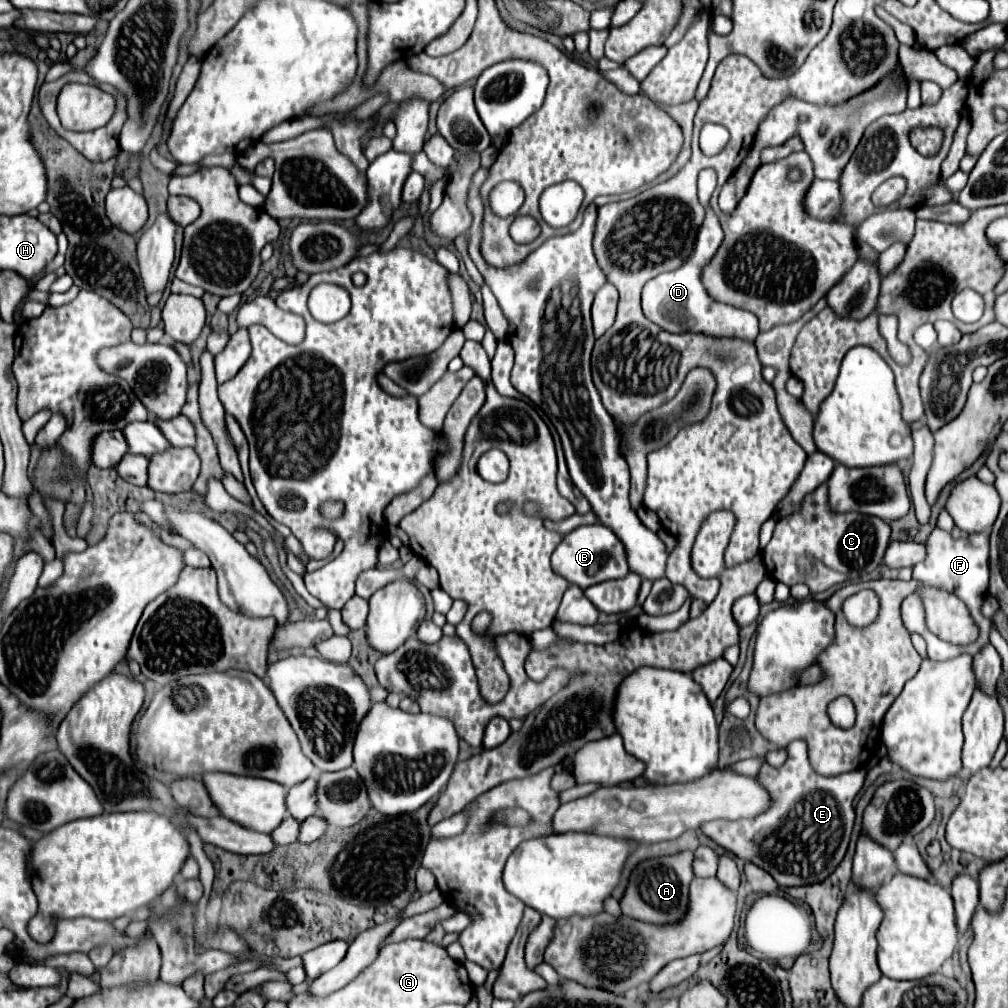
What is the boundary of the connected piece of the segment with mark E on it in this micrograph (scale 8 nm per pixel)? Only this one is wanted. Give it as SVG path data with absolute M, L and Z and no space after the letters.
M805 740L787 746L789 760L781 768L765 764L757 778L773 796L773 808L753 820L713 820L701 830L735 856L769 872L783 888L809 886L827 880L841 864L855 820L853 798L863 788L867 770L821 776L809 764Z

